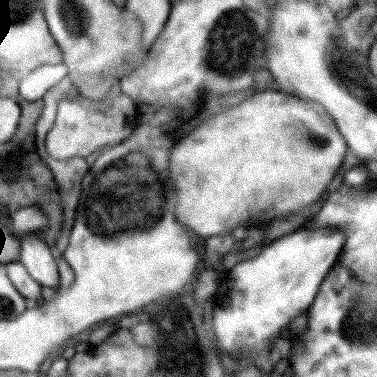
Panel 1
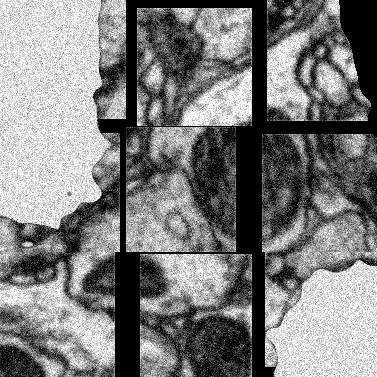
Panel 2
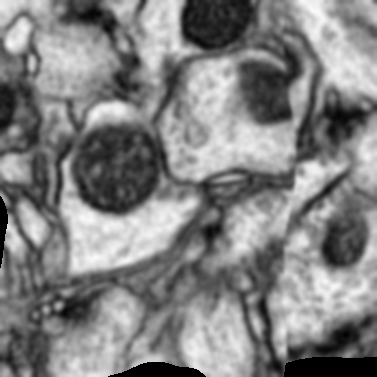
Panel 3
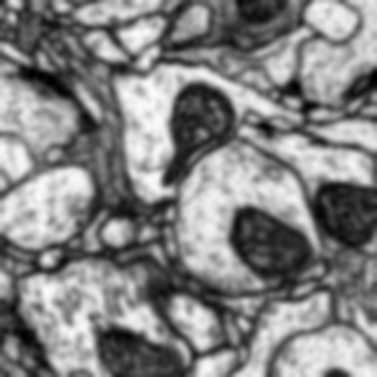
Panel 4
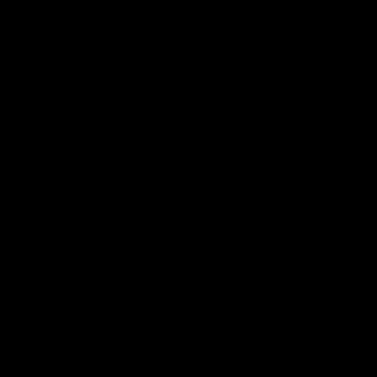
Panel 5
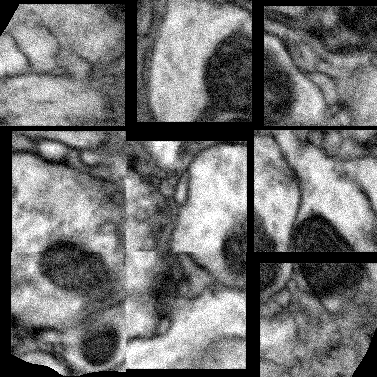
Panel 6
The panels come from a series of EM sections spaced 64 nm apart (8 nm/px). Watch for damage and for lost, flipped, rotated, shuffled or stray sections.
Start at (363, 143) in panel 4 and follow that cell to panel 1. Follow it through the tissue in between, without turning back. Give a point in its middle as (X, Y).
(148, 4)

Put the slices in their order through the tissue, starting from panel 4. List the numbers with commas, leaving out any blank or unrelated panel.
4, 6, 3, 2, 1

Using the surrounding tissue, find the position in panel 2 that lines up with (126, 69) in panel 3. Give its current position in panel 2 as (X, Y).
(287, 264)

